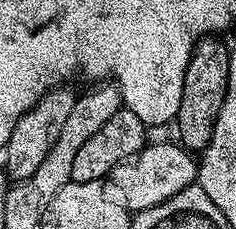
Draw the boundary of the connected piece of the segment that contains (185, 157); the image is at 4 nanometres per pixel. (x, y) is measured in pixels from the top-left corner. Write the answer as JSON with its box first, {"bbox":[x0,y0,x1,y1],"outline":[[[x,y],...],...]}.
{"bbox":[112,142,199,213],"outline":[[[177,142],[147,145],[120,165],[116,165],[112,172],[112,180],[114,179],[115,185],[118,186],[117,194],[126,210],[137,213],[144,209],[152,209],[168,201],[168,197],[176,197],[176,193],[195,186],[198,181],[198,165],[199,160]]]}

